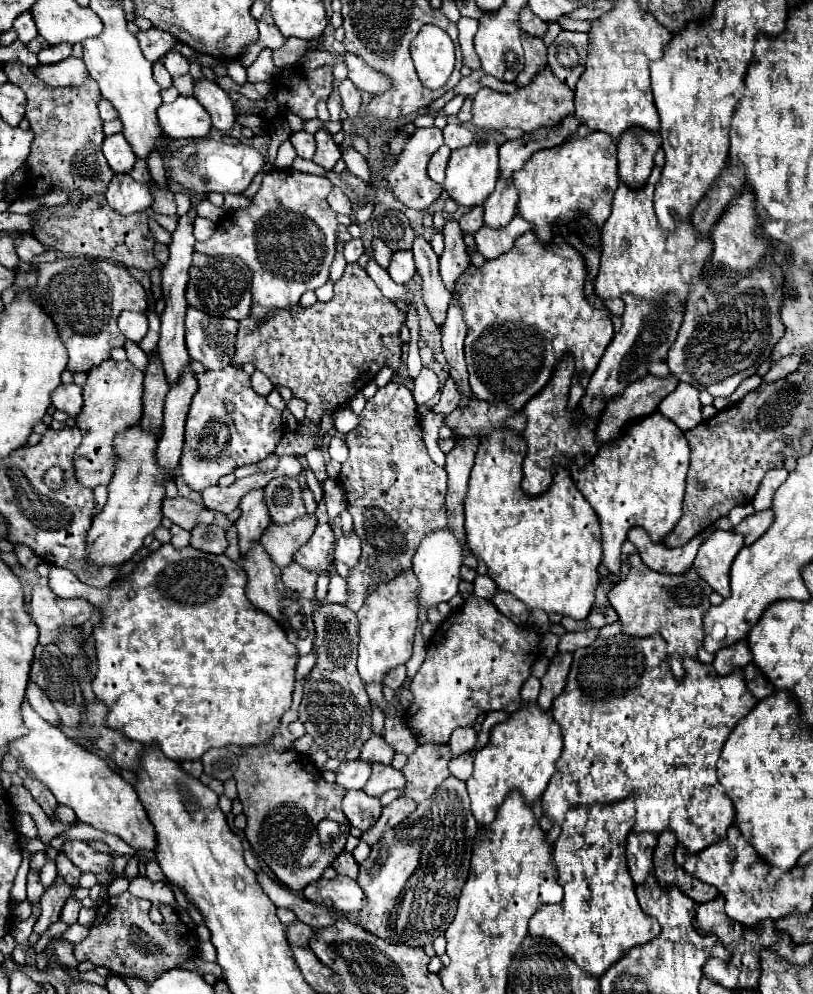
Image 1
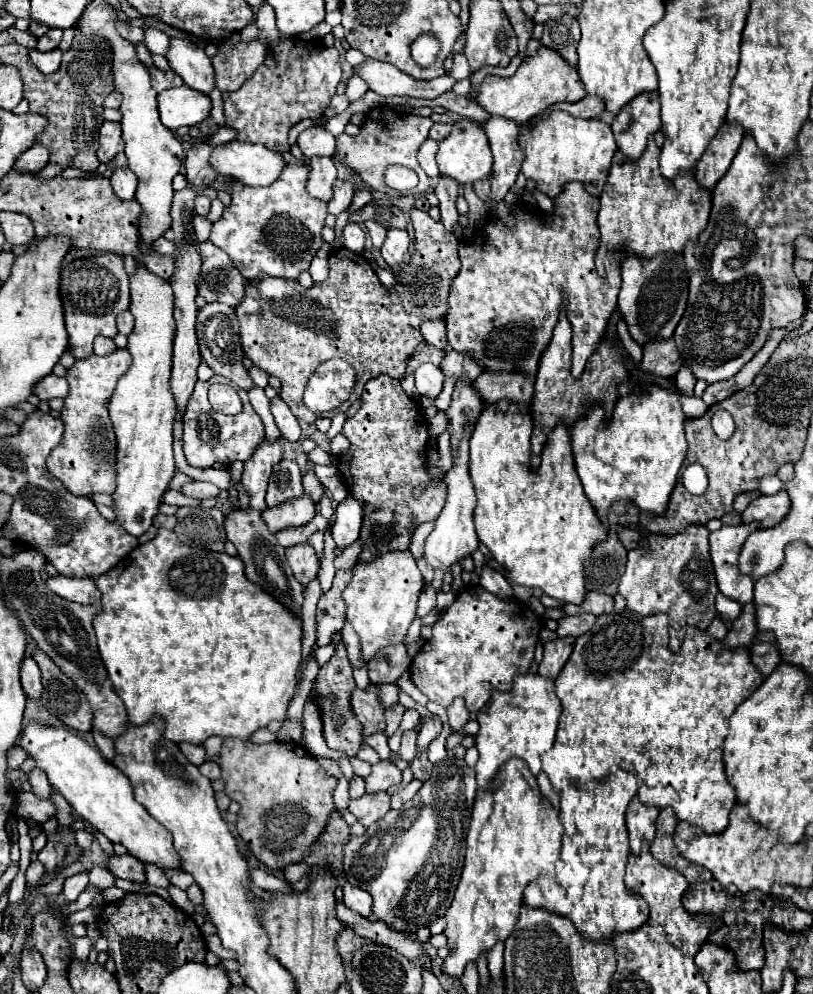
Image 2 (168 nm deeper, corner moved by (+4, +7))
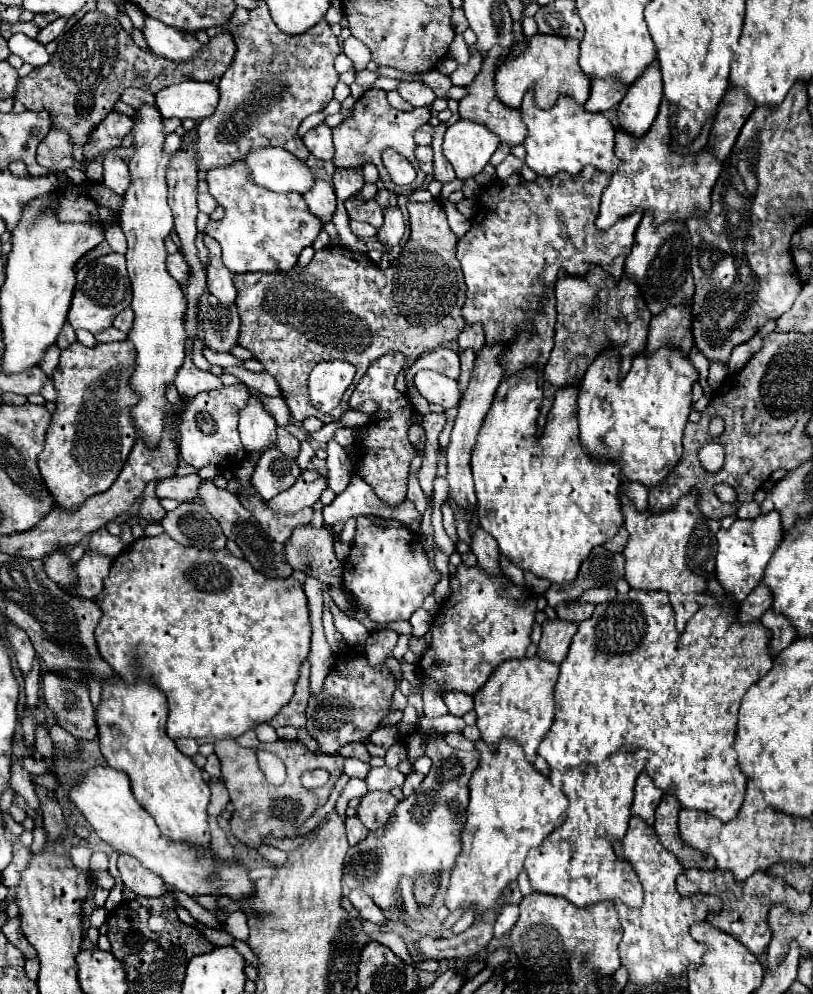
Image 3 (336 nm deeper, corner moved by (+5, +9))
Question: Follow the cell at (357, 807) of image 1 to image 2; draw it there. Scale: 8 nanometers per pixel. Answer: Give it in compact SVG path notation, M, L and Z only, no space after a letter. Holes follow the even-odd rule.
M377 792L377 794L363 794L357 800L351 800L349 810L357 816L357 820L363 826L371 826L373 822L381 820L389 812L389 794Z

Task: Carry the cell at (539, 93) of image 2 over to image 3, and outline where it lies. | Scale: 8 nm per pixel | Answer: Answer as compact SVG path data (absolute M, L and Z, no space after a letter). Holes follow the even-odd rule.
M542 34L532 36L528 40L526 52L496 70L494 86L500 102L508 104L508 108L520 108L522 98L530 88L538 108L552 108L560 94L574 98L578 104L584 104L590 96L590 78L584 76L578 66L578 40Z

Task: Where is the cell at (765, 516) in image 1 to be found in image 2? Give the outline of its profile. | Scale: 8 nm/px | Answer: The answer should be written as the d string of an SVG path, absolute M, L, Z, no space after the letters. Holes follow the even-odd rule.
M785 488L773 496L759 496L745 508L743 522L761 522L761 528L773 528L775 524L785 520L785 516L789 514L789 506L791 500Z

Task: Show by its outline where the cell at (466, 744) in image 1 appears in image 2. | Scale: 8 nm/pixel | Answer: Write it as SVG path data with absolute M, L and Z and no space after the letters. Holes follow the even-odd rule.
M455 698L455 702L447 708L447 716L449 716L449 726L453 730L461 730L469 720L469 712L465 708L465 700L463 698Z

